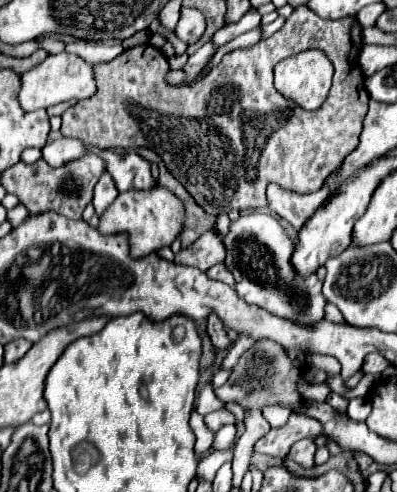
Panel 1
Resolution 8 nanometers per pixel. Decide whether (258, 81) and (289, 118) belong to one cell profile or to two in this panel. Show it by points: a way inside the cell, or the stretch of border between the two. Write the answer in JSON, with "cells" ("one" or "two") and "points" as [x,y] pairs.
{"cells":"one","points":[[267,106]]}

